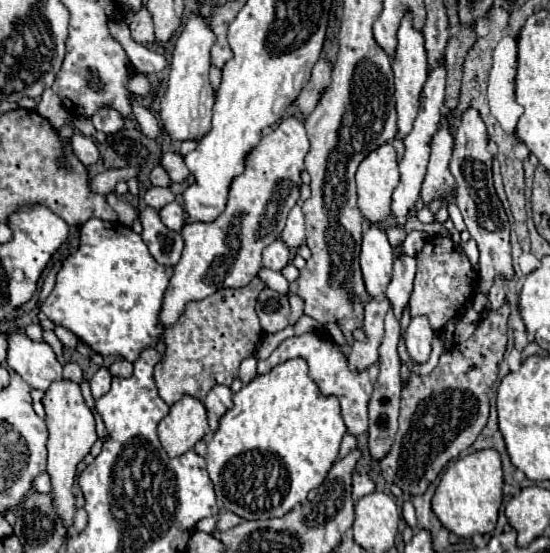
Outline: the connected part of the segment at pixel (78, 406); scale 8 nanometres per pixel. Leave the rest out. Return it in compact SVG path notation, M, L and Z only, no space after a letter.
M54 381L42 399L46 409L46 427L48 427L48 473L52 477L52 495L56 499L56 511L60 513L66 527L72 525L74 517L74 497L72 497L72 483L76 477L76 467L90 453L90 447L96 443L96 427L90 409L84 403L80 385L74 381Z

